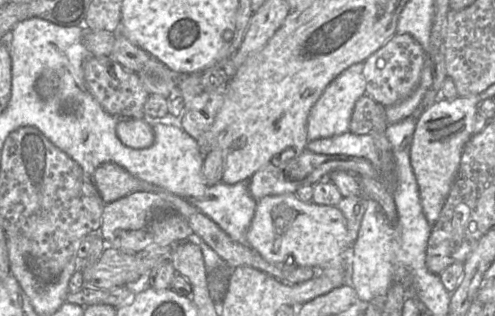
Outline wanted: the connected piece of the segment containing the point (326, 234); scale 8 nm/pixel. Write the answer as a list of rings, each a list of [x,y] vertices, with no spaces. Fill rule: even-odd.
[[[296,194],[265,196],[256,203],[246,240],[247,245],[274,264],[294,258],[298,266],[316,270],[345,268],[345,284],[352,286],[352,248],[347,247],[347,220],[337,206],[303,202]]]

